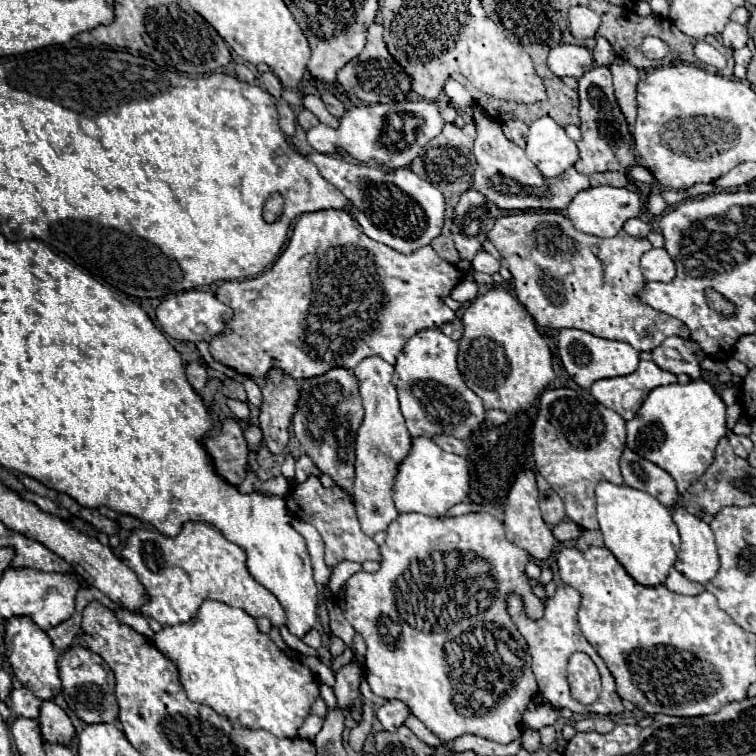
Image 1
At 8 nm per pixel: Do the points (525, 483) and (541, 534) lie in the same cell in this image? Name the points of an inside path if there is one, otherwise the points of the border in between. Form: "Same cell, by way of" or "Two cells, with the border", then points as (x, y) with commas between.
Same cell, by way of (521, 495), (528, 535)

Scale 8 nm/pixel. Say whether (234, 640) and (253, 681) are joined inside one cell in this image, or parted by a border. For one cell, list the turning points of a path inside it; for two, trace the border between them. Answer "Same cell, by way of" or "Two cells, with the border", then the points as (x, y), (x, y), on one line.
Same cell, by way of (248, 675)

